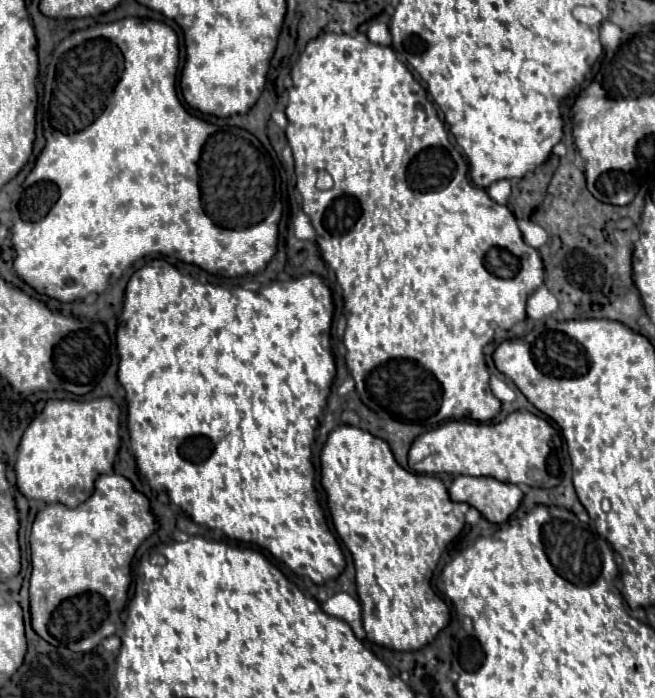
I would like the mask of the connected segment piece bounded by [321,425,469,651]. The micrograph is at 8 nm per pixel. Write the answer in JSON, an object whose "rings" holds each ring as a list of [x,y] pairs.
{"rings":[[[339,425],[329,433],[321,451],[321,483],[329,495],[335,529],[355,561],[355,583],[363,607],[363,629],[367,639],[395,651],[425,647],[449,623],[449,607],[431,589],[431,575],[443,549],[461,534],[469,505],[451,501],[441,479],[405,471],[395,461],[387,441],[351,425]]]}

